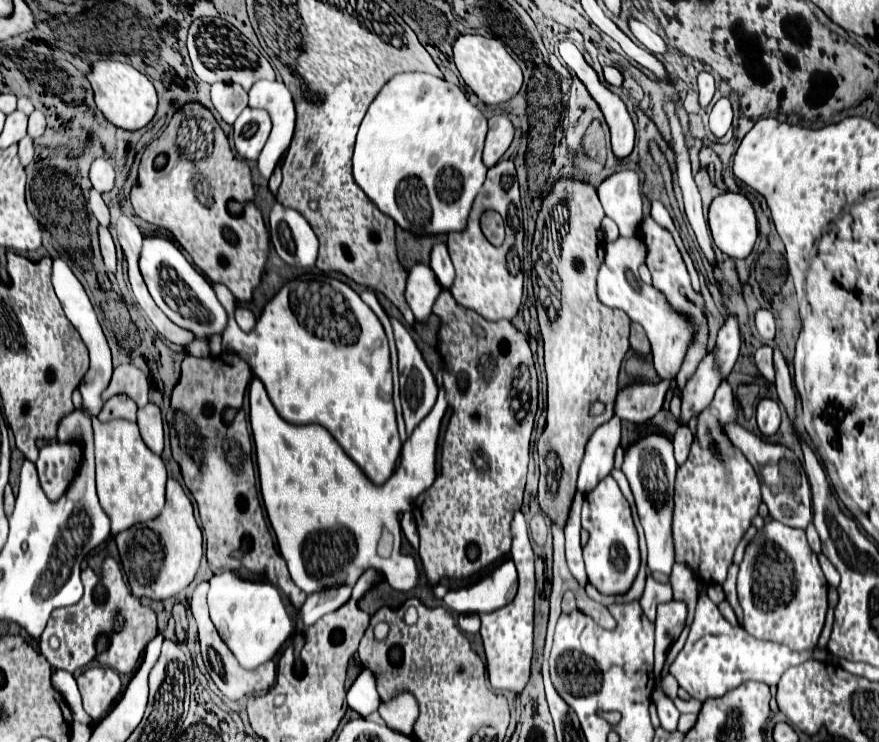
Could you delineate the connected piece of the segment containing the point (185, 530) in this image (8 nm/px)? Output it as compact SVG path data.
M168 479L164 511L152 521L132 525L118 533L116 543L134 595L168 599L184 591L192 583L202 559L202 531L194 519L192 501L184 493L182 485L176 479Z

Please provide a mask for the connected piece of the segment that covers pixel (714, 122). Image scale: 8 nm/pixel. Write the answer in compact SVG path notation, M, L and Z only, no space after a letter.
M722 97L716 105L714 105L714 109L712 109L712 113L710 113L710 123L708 123L708 127L710 127L710 131L716 135L716 137L724 137L726 135L726 131L730 129L730 125L732 125L732 103L730 103L730 99L726 99L726 97Z

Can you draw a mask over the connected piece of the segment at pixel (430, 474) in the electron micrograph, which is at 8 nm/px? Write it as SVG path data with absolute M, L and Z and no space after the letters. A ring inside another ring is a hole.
M260 379L252 381L252 385L250 385L250 425L252 425L252 435L254 435L254 443L256 443L260 491L262 491L262 499L266 505L268 519L276 533L278 549L288 563L292 581L304 593L310 595L310 593L318 593L318 591L324 591L330 587L340 587L340 585L354 587L358 577L370 567L384 571L388 583L396 591L410 591L416 585L418 567L410 555L402 553L402 529L400 529L398 515L410 511L414 499L420 493L424 493L426 489L430 489L436 479L438 435L440 435L440 425L446 415L446 409L448 409L448 399L446 399L446 389L442 387L434 409L424 417L424 421L414 429L414 433L404 443L406 457L402 457L396 473L384 485L374 485L322 425L296 427L296 425L284 421L276 413L262 381ZM384 529L394 535L392 551L386 557L382 557L378 553L378 543L380 543Z

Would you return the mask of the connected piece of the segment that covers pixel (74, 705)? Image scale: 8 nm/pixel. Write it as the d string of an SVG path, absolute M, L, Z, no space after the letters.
M54 671L52 673L52 687L64 697L64 701L68 703L68 707L72 709L72 715L74 715L74 721L80 721L84 725L90 725L90 717L84 713L82 709L82 701L80 701L80 691L78 691L78 685L76 685L76 679L72 673L68 671Z

